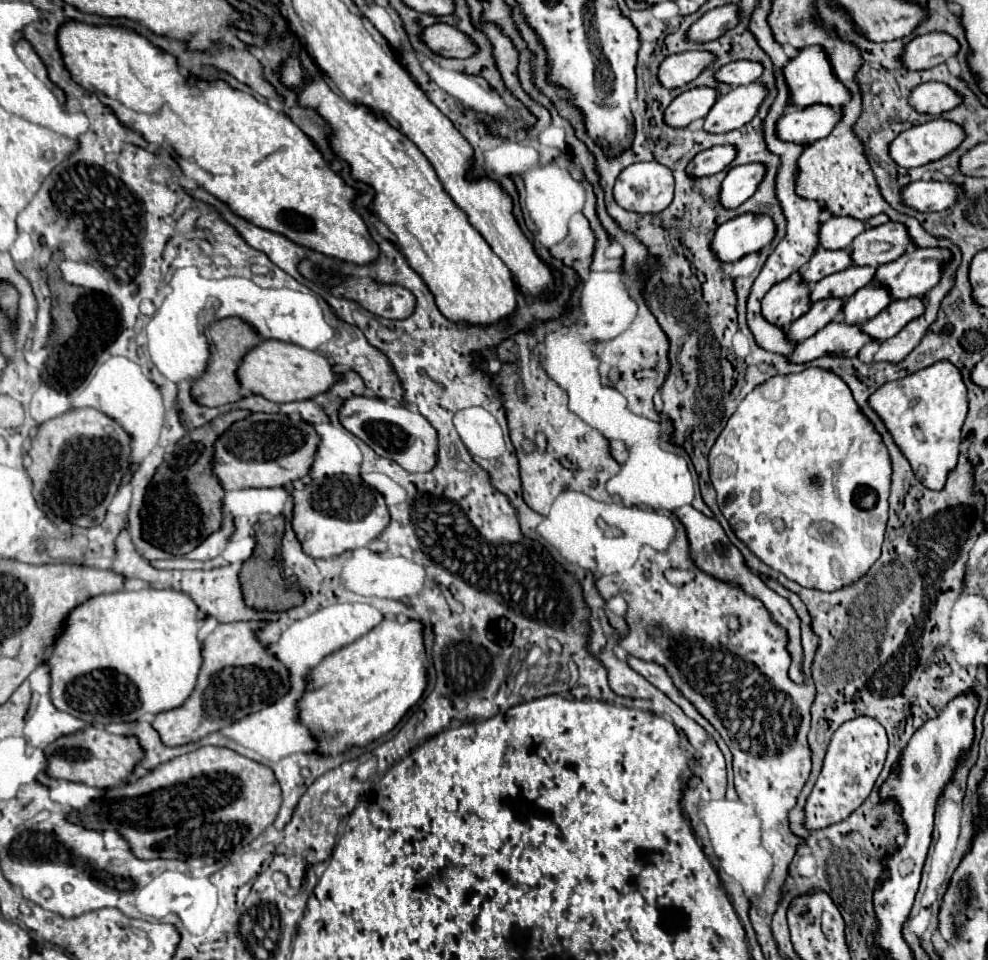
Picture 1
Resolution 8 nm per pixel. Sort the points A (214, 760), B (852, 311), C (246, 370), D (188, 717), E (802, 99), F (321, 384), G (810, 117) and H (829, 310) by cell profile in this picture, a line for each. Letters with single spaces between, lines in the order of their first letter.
A
B
C F
D
E
G
H

